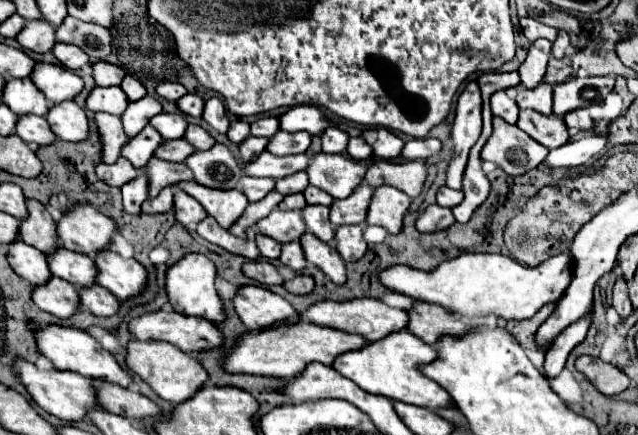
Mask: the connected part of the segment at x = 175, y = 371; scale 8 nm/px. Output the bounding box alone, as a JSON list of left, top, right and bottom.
[127,341,209,405]

